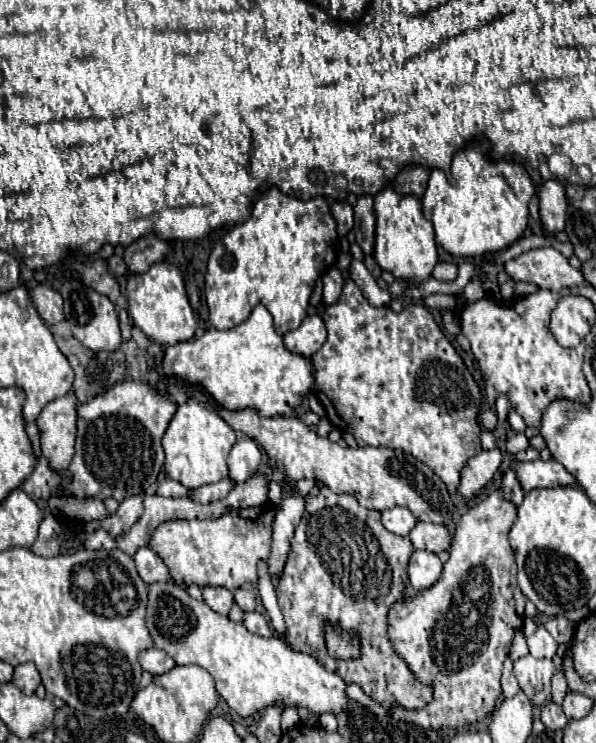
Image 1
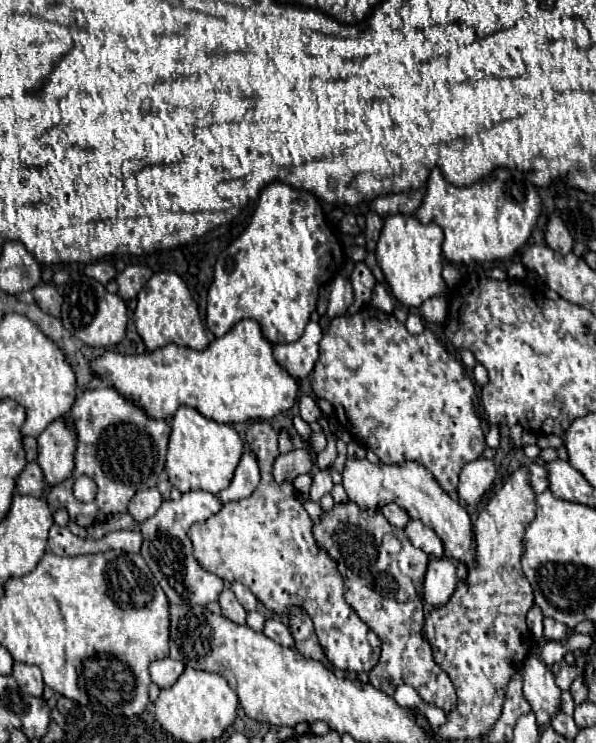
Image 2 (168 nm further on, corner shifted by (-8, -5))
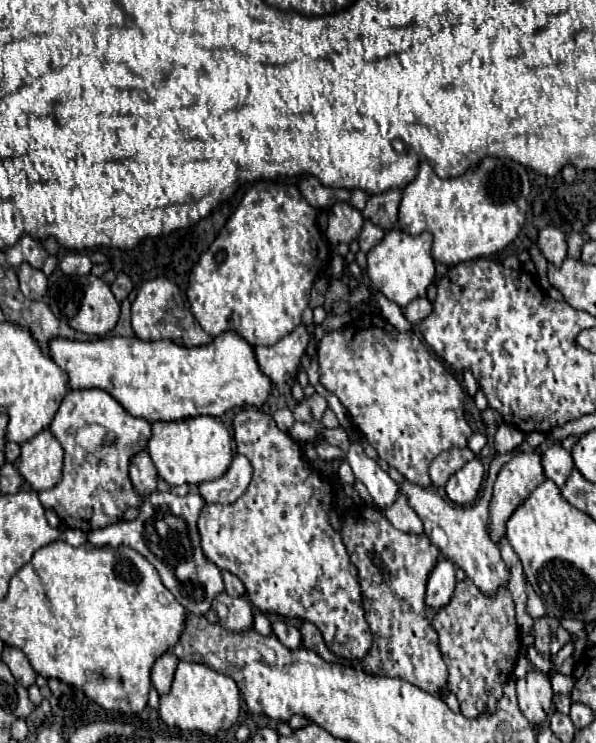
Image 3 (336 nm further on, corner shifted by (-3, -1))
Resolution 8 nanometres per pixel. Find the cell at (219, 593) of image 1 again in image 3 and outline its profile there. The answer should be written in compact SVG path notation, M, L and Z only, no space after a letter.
M222 593L218 601L224 601L228 607L228 617L220 621L224 629L244 631L252 627L252 605L246 597L230 597L228 593Z

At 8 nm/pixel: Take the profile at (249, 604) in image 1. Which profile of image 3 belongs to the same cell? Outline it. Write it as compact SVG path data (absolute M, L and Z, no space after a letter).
M222 571L222 577L224 577L224 585L226 585L226 593L228 595L238 595L238 597L246 595L246 589L244 589L242 581L236 575L232 575L228 571Z

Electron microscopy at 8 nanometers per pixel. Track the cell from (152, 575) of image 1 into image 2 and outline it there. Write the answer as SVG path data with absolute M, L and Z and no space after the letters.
M191 491L185 493L179 501L163 501L159 511L153 517L149 517L149 521L143 521L139 525L141 535L145 537L141 545L141 555L151 567L159 585L163 587L167 599L175 605L207 605L211 601L217 601L221 589L225 589L221 577L205 571L197 563L197 559L193 557L193 545L187 537L187 531L193 523L209 519L221 509L221 505L223 503L213 493Z

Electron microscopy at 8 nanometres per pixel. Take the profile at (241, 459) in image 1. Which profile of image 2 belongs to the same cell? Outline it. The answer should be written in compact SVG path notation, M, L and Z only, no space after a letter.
M243 453L241 461L239 461L239 465L235 469L231 485L227 489L219 491L217 499L223 501L223 503L245 499L245 497L249 497L255 491L257 485L259 485L259 465L257 465L257 459L251 453Z

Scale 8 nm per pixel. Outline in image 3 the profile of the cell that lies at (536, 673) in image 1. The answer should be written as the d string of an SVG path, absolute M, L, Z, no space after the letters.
M532 669L522 679L516 681L516 691L518 691L518 705L524 717L534 727L544 723L552 709L552 687L548 675L538 669Z

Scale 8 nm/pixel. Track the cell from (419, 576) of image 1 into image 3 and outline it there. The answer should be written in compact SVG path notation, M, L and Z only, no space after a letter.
M440 557L436 567L432 569L430 577L428 577L428 585L426 585L426 605L432 609L442 609L456 587L456 579L454 579L454 563L448 561L446 557Z

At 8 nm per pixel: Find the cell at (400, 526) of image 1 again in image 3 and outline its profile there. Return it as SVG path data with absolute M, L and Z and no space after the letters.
M350 435L350 449L348 449L346 461L350 463L356 479L362 481L370 491L376 507L386 509L398 499L398 485L388 477L386 471L380 469L376 461L366 457L366 453L358 445L358 441L354 441L352 435Z

